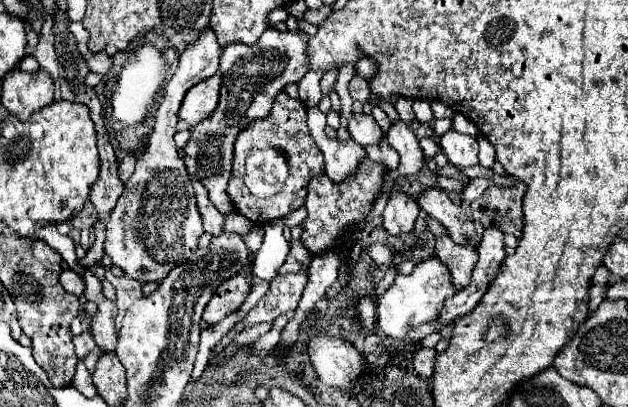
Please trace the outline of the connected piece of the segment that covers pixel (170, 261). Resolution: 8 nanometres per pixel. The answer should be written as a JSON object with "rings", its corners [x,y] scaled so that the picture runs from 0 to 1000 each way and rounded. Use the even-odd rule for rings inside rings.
{"rings":[[[333,66],[317,76],[314,96],[288,130],[285,170],[266,204],[263,243],[247,278],[247,307],[237,332],[234,366],[218,381],[218,415],[196,455],[196,474],[177,523],[177,543],[170,548],[167,622],[177,631],[180,651],[202,671],[202,681],[225,695],[260,690],[275,656],[295,646],[311,622],[314,587],[323,577],[304,440],[291,391],[285,386],[275,332],[282,307],[282,268],[298,219],[342,184],[349,140],[352,115]]]}

